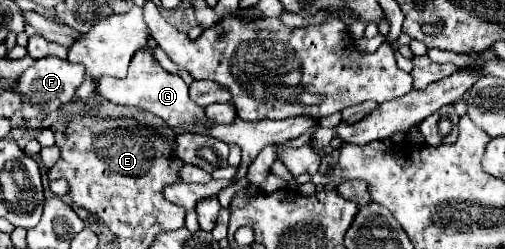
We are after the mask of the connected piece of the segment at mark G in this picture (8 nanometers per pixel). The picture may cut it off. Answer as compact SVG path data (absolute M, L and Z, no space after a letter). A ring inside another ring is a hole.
M150 49L136 51L136 55L132 57L132 63L128 67L128 75L124 79L102 77L102 79L96 79L94 83L96 83L96 95L100 99L106 99L116 105L140 107L140 109L150 111L156 117L164 119L164 123L168 123L172 127L178 127L182 123L196 121L196 119L206 119L204 109L198 107L196 103L192 103L192 99L188 97L188 85L184 83L184 79L180 75L174 75L174 73L168 73L166 69L162 69L158 65L158 61L152 57Z

